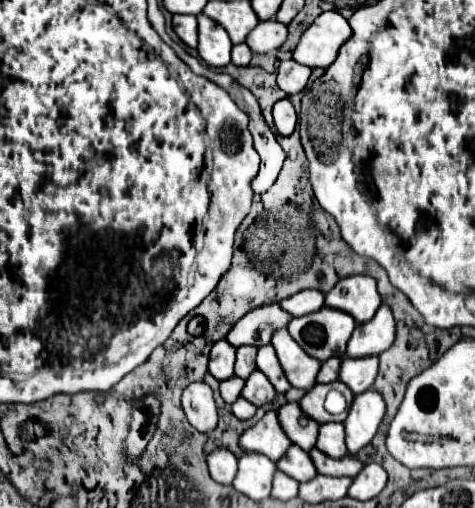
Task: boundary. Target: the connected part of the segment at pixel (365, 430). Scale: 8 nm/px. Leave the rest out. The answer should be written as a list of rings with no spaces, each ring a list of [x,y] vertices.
[[[369,388],[363,394],[355,396],[349,416],[345,420],[345,442],[351,454],[357,454],[363,446],[367,446],[373,440],[385,416],[385,410],[387,404],[377,390]]]

